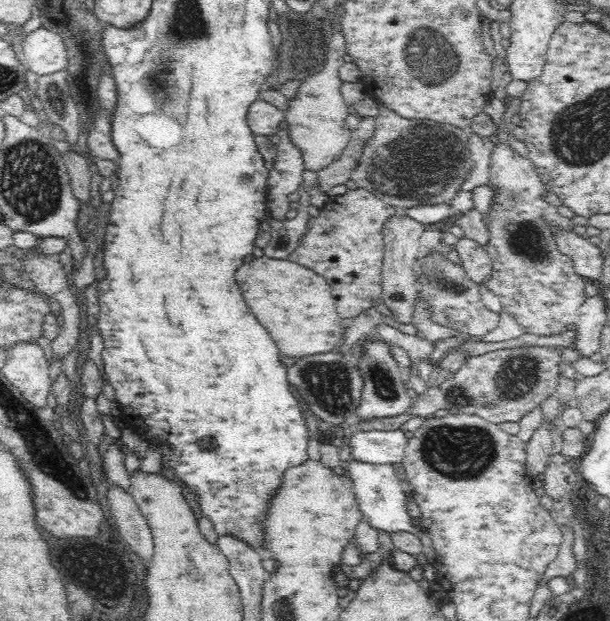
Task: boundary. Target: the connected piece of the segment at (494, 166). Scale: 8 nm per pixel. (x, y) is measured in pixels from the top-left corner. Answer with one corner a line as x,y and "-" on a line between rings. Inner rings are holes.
505,140
492,145
487,178
482,183
493,190
490,208
483,215
488,240
482,244
484,251
492,260
492,271
482,284
486,284
486,288
494,292
502,302
502,312
508,314
517,326
524,328
527,333
536,336
554,336
570,330
570,326
574,326
579,320
582,304
586,302
584,290
588,280
574,271
570,257
558,251
552,228
572,231
572,219
562,216
556,207
550,206
544,200
544,194
548,189
539,179
536,166
530,159
521,157
511,149

